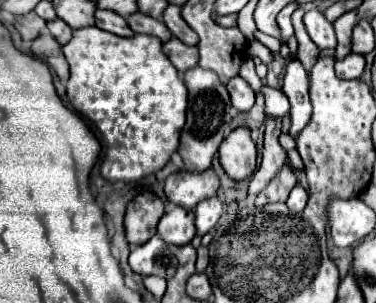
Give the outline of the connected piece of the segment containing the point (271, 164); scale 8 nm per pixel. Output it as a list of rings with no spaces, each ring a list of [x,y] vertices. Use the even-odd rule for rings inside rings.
[[[266,119],[262,161],[250,179],[250,187],[248,187],[250,197],[256,197],[276,177],[276,173],[286,165],[286,151],[280,147],[278,135],[280,135],[280,121]]]

